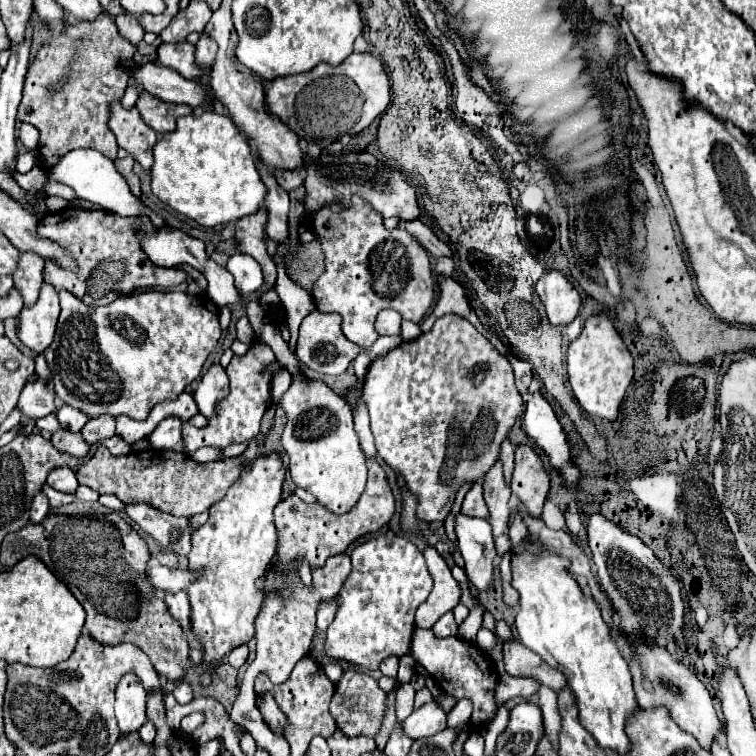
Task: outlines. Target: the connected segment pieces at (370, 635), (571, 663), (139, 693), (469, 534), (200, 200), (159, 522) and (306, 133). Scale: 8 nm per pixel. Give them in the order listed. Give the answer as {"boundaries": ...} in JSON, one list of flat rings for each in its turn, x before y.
{"boundaries":[[[390,531,386,535,380,535,356,547,350,557,352,557,352,573,346,585,340,589,340,609,336,613,334,623,326,631,324,651,328,659,348,661,352,665,366,667,368,671,376,671,386,657,390,655,400,657,410,651,414,613,418,605,426,601,426,597,430,595,432,575,428,573,422,551,414,543,410,543,406,537,394,535]],[[516,517,508,537,512,543,512,587,520,593,520,611,516,615,520,641,566,677,576,699,580,723,598,745,628,755,632,741,626,735,626,725,638,711,628,663,610,639,608,625,600,615,600,605,594,599,586,599,578,583,570,577,570,561,544,553,536,545,526,545,526,535,526,525]],[[128,673,122,677,116,689,116,719,120,733,134,733,146,723,146,691,142,681]],[[456,515,456,537,464,557,464,569,468,579,478,591,490,591,494,581,494,561,498,557,494,547,492,525,486,519]],[[202,111,196,115,180,117,178,129,162,135,162,139,154,147,152,193,178,213,194,219,204,227,214,227,254,215,266,199,266,187,256,169,256,159,250,153,248,139,238,131,228,115,218,115,216,111]],[[146,503,126,505,126,513,140,529,144,529,166,551,172,551,176,555,190,553,192,533,188,529,188,519,162,513]],[[352,53,350,57,346,57,340,65,336,65,336,67,330,67,328,63,318,63,314,69,310,69,310,71,306,71,306,73,300,73,300,75,288,75,288,77,282,77,282,79,276,79,276,85,272,83,272,81,264,81,264,89,266,89,266,109,274,115,274,117,278,117,282,123,286,123,298,137,302,137,304,141,308,141,308,143,312,143,312,141,316,141,316,145,330,145,330,143,334,143,334,141,338,141,342,135,346,135,350,129,352,129,352,135,358,135,360,131,364,131,386,107,388,107,388,103,390,103,390,83,388,83,388,75,386,75,386,71,384,71,384,67,382,67,382,63,374,57,374,55,370,55,370,53]]]}

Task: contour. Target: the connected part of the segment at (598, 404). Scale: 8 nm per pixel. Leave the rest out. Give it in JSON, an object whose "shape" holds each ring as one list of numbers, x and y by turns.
{"shape":[[594,315,586,321,580,337,568,347,568,381,578,405,588,413,606,421,618,419,620,403,634,377,634,361,622,343,614,323,606,315]]}

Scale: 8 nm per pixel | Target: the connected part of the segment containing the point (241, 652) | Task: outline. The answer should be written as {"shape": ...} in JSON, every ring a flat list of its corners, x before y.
{"shape":[[240,645,240,647,236,647,236,649,232,649,232,653,228,655,228,663,232,665,232,667,242,667,244,665,244,661,246,661,246,657,248,657,248,645]]}

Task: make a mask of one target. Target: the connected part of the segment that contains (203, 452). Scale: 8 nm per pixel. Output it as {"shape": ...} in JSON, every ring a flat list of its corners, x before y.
{"shape":[[198,449,192,457,194,457,198,463,208,463,208,461,218,461,218,459,222,459,222,457,220,457,220,449]]}

